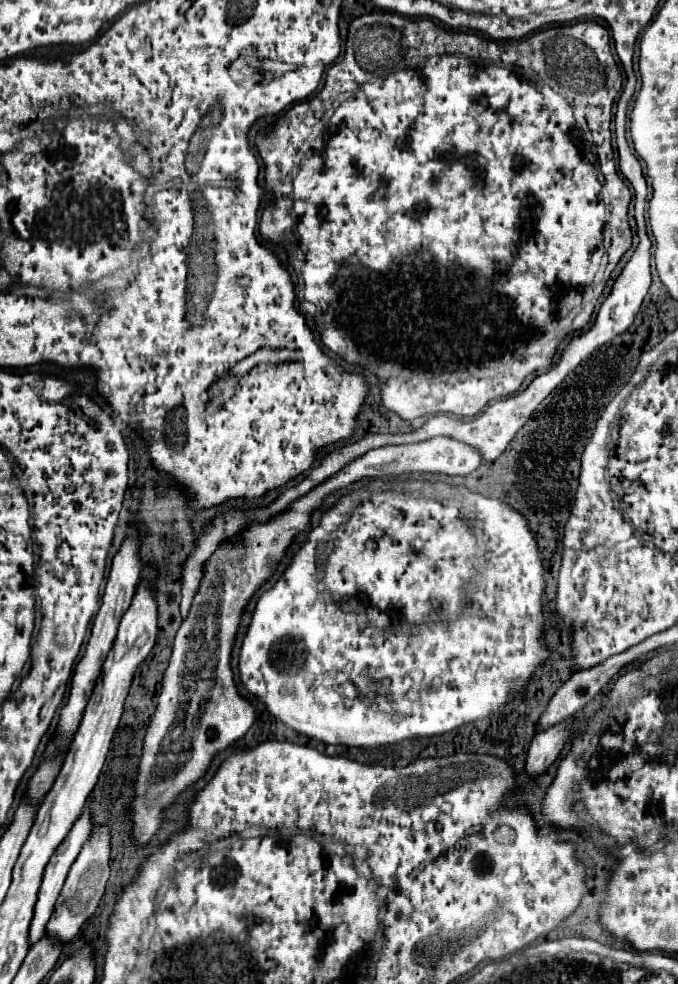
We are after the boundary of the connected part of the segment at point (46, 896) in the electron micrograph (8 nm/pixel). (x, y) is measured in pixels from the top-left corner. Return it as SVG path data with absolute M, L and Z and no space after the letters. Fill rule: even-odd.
M87 803L87 807L83 809L83 815L79 817L79 823L75 823L75 827L71 829L71 835L67 835L67 839L61 843L61 847L51 857L51 863L47 865L47 871L43 875L43 883L39 889L39 899L35 905L35 915L29 927L29 945L35 945L45 935L45 925L53 913L55 901L67 879L69 867L73 865L83 843L87 841L91 827L93 825L89 819L89 803Z

